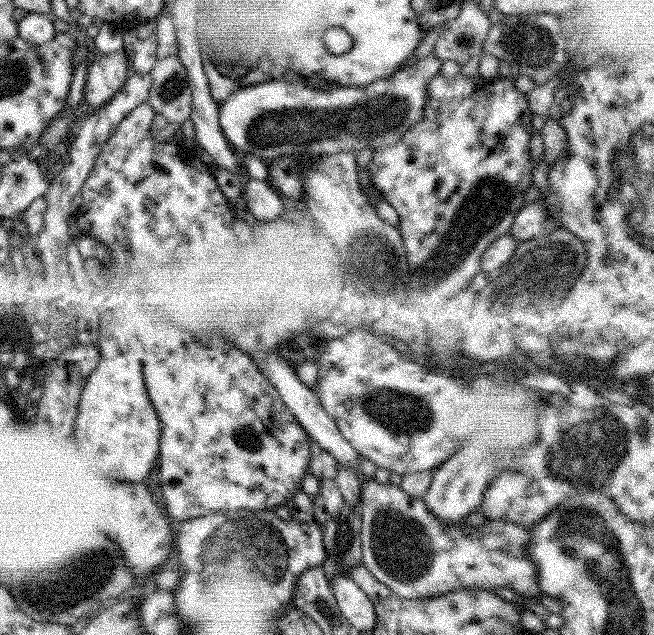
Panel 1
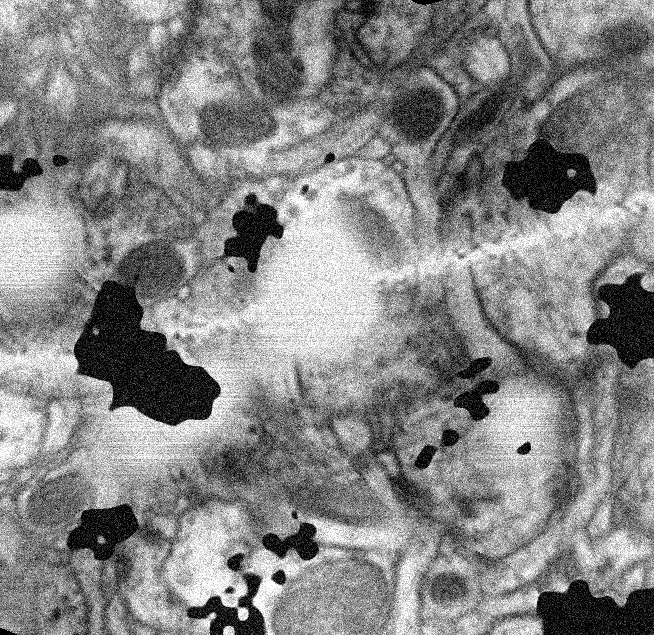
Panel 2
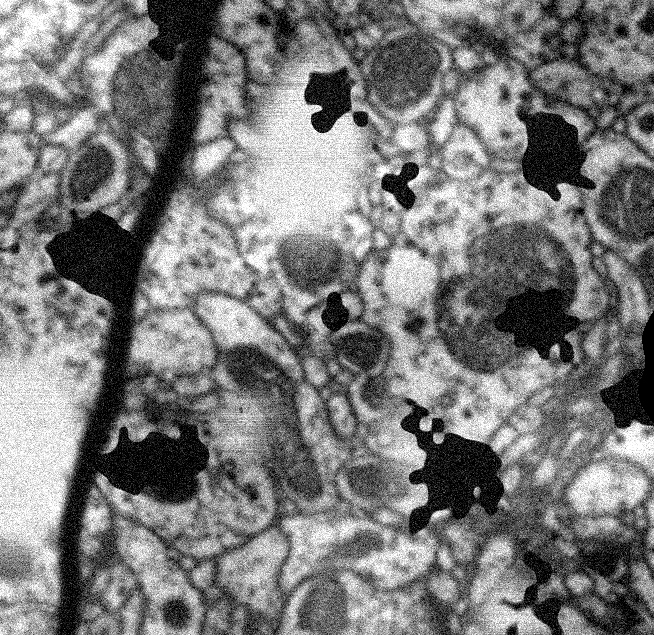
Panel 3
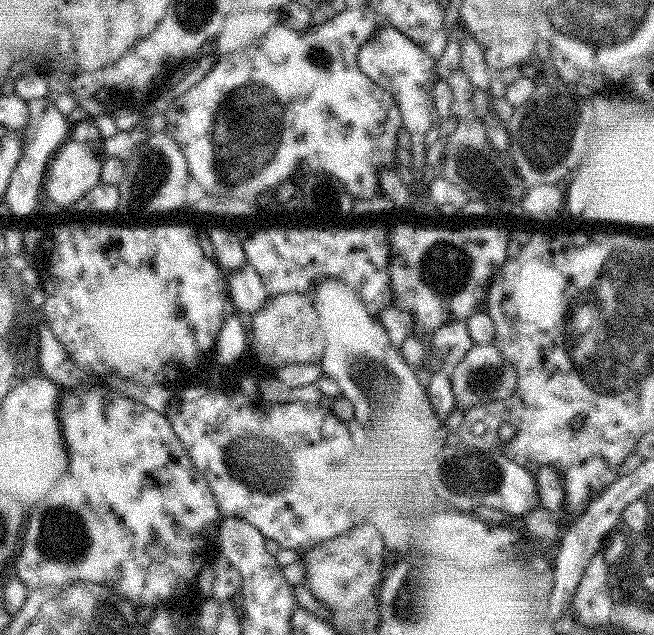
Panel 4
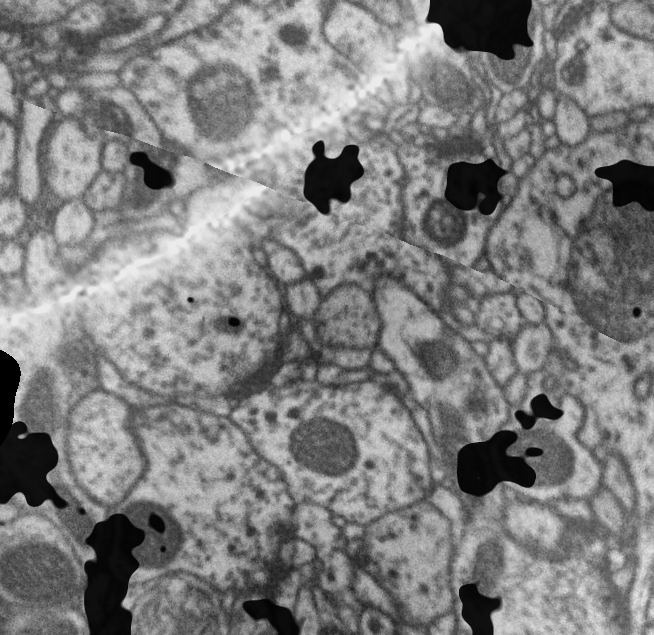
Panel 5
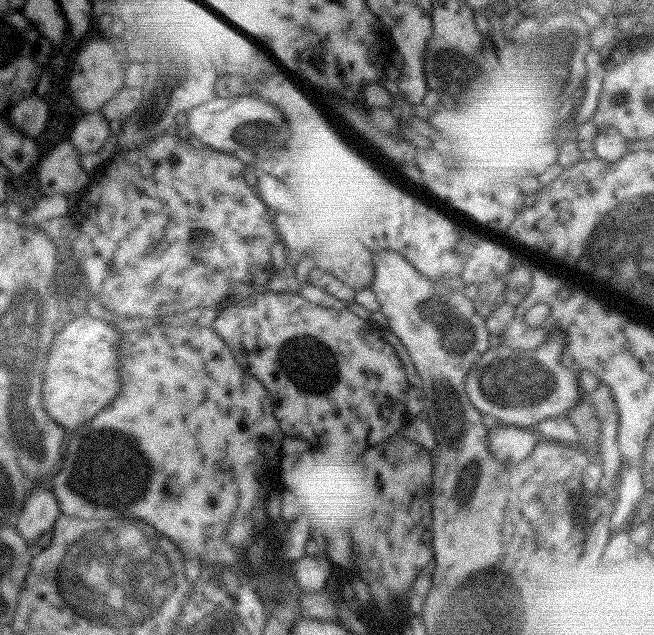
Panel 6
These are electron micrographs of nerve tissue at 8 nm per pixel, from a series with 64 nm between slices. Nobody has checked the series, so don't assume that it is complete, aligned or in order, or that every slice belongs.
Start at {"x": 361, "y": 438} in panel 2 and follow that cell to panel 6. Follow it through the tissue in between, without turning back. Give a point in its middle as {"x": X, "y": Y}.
{"x": 295, "y": 231}

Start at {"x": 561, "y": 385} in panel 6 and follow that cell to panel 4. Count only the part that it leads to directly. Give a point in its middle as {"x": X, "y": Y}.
{"x": 468, "y": 477}

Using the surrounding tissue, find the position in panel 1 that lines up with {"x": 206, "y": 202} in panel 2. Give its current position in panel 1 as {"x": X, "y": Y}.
{"x": 525, "y": 359}

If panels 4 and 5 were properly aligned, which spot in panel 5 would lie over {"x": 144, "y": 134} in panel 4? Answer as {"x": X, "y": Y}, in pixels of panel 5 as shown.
{"x": 102, "y": 90}

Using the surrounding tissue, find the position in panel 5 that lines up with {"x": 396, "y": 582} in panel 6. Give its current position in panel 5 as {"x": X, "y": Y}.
{"x": 416, "y": 618}

